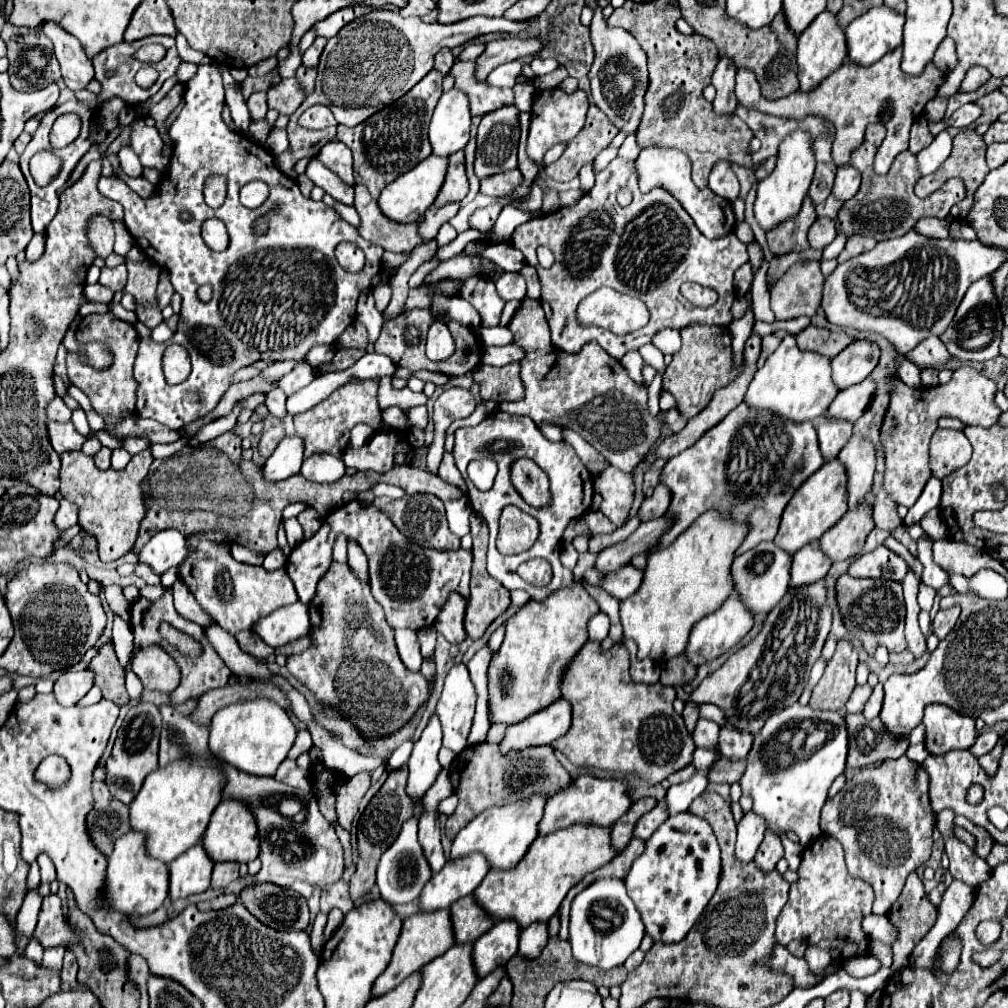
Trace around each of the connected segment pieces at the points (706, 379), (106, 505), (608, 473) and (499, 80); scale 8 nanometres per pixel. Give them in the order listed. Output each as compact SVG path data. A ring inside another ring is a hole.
M693 324L685 326L679 332L683 338L683 346L673 354L673 362L663 372L663 390L677 398L677 408L685 418L693 418L709 404L717 388L727 386L737 376L737 370L733 370L731 338L725 328Z
M72 450L61 454L60 492L71 502L79 506L79 524L97 538L97 548L103 562L114 561L135 546L137 530L141 520L147 514L145 496L141 484L151 466L151 452L143 450L133 456L131 464L125 470L105 470L101 472L91 456L85 456L81 450Z
M607 466L597 480L597 492L603 496L599 510L619 528L625 526L635 494L633 476L623 474L613 466Z
M523 56L519 60L513 60L513 62L507 62L503 66L497 66L489 76L487 76L487 82L491 82L491 86L499 86L499 88L513 88L515 86L515 80L517 76L521 74L523 66L525 64L531 64L535 60L535 56Z

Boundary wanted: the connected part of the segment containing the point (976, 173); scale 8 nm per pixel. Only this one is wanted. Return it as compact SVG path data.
M971 128L959 132L959 134L953 138L953 152L951 152L951 156L939 166L937 172L933 172L933 174L929 174L929 176L923 176L923 178L917 182L915 194L917 194L919 198L927 198L927 196L933 194L935 190L939 190L949 178L961 176L961 178L965 180L965 186L967 186L967 196L965 196L959 204L955 204L955 206L951 208L951 216L953 216L953 220L965 222L967 216L969 216L969 210L973 208L973 194L975 194L975 190L981 186L981 182L985 180L985 176L989 174L989 166L985 164L985 150L987 150L987 144L983 142L983 136L981 136L981 134L977 134L977 132L971 130Z

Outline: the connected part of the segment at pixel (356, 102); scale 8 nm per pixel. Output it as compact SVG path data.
M375 10L371 14L359 16L337 36L327 40L327 46L319 60L319 74L315 90L305 98L305 102L291 114L287 124L289 148L277 156L277 166L285 176L295 176L295 164L305 156L317 156L323 144L329 142L329 134L323 130L305 130L297 124L299 116L315 104L331 108L335 120L345 126L357 126L365 122L375 112L399 100L407 94L427 72L433 68L435 54L441 48L455 48L489 32L519 34L529 28L529 22L509 22L507 18L467 18L467 22L455 24L425 24L421 18L403 18L393 10Z

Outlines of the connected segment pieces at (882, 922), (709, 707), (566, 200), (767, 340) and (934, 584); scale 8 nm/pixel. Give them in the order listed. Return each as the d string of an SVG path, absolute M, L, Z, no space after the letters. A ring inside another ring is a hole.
M869 914L867 918L863 918L863 932L865 932L869 938L881 940L881 942L885 942L885 944L889 944L889 946L891 946L891 942L895 940L895 928L889 926L887 916Z
M701 704L699 708L701 708L701 716L703 716L703 718L709 718L709 720L713 720L713 722L719 722L721 728L729 726L729 724L727 724L727 718L723 716L723 712L721 712L715 704Z
M581 189L559 192L561 206L572 206L576 204L582 197L584 192Z
M775 334L763 338L763 350L761 350L761 356L759 356L759 362L761 362L761 364L757 364L757 366L763 366L763 364L765 364L765 360L769 358L769 354L775 352L775 348L779 346L779 342L781 342L781 338L775 336Z
M927 538L927 540L919 540L917 544L925 544L925 546L919 546L919 560L921 560L921 564L923 564L921 581L934 589L940 589L944 584L947 585L949 575L945 574L945 572L933 562L933 556L931 556L933 540Z

